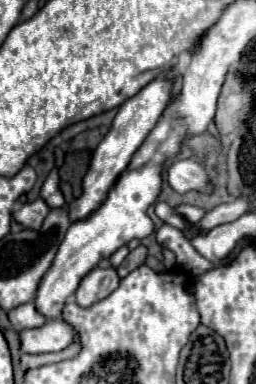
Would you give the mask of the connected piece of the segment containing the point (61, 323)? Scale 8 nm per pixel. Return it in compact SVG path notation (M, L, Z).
M49 320L41 328L21 332L21 350L27 354L59 352L75 340L75 330L65 320Z

